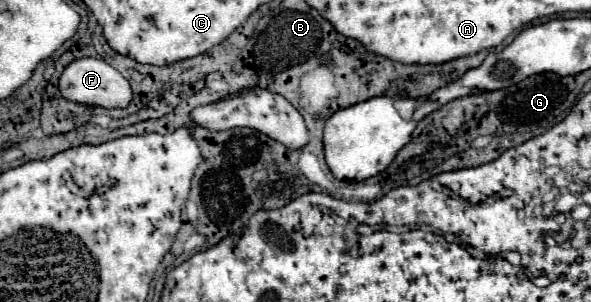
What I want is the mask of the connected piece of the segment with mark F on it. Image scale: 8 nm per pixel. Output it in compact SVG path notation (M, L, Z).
M84 57L84 59L76 59L72 61L62 77L60 77L60 91L62 97L74 103L82 103L82 105L90 105L90 107L106 107L106 109L124 109L130 105L132 101L132 89L128 79L124 79L114 67L110 67L106 61L102 59L92 59L92 57Z

